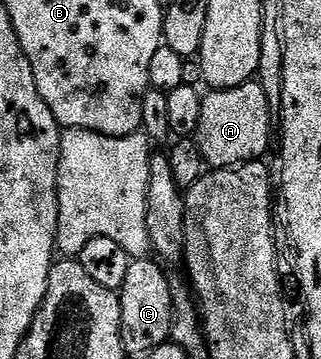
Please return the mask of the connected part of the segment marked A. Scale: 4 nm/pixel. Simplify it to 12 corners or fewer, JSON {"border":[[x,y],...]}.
{"border":[[257,80],[210,89],[195,135],[206,163],[264,159],[275,110]]}

